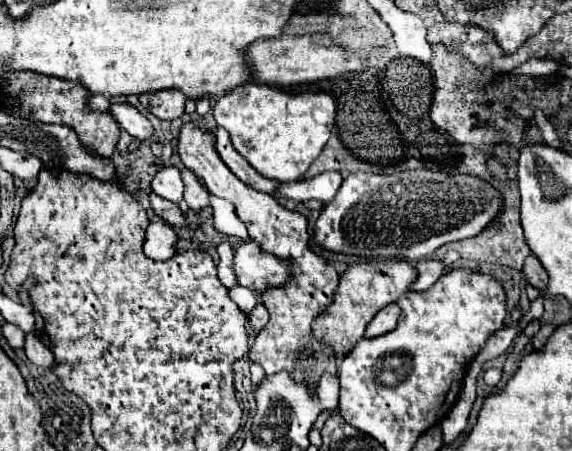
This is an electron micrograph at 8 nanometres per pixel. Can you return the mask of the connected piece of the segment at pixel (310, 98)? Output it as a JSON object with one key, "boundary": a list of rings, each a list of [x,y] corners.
{"boundary":[[[248,82],[224,94],[212,108],[218,126],[226,128],[236,152],[264,178],[298,180],[320,156],[334,128],[336,104],[326,92],[290,94],[262,82]]]}

